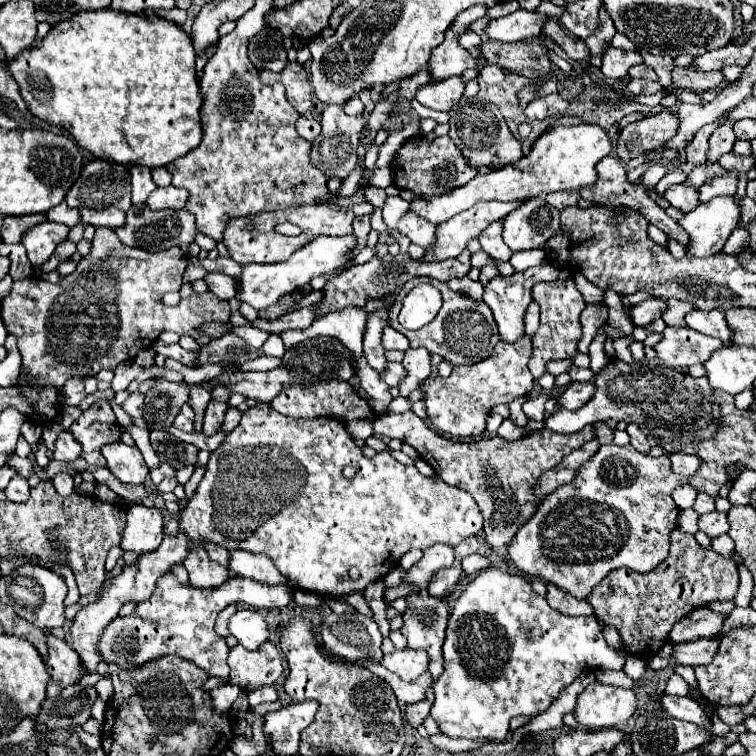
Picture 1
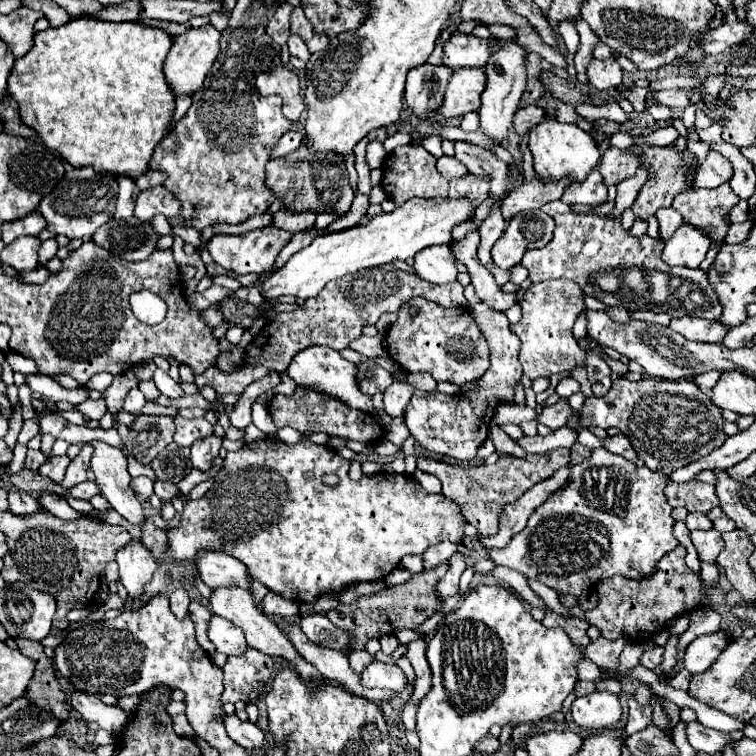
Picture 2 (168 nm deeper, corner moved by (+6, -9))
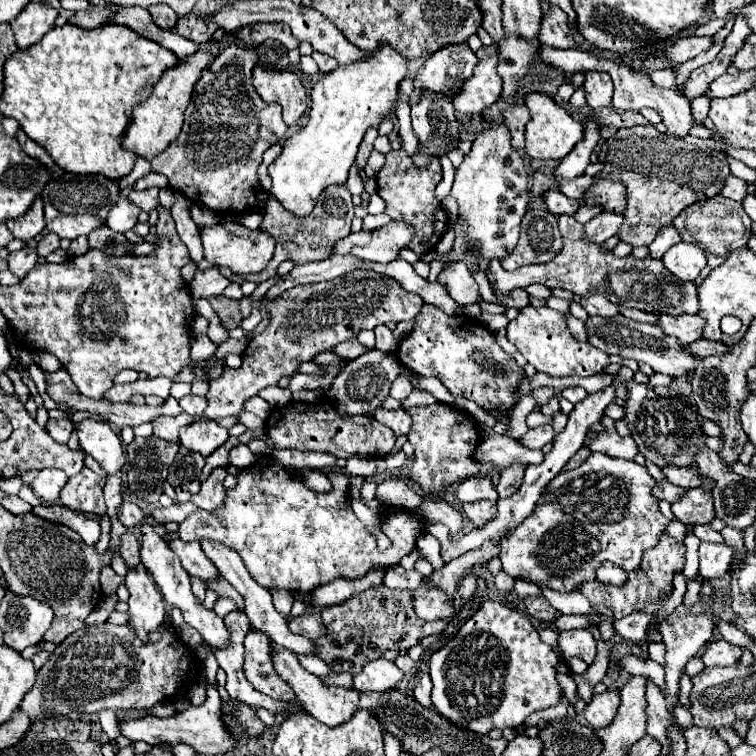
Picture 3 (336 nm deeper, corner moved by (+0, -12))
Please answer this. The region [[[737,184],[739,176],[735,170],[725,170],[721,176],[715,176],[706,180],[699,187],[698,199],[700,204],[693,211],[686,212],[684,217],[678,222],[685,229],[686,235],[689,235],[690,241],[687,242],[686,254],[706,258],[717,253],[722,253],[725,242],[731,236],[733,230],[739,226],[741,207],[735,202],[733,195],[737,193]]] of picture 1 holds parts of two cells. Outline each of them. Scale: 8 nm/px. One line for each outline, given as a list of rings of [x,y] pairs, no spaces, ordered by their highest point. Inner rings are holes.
[[[725,170],[721,176],[715,176],[706,180],[699,187],[698,199],[700,203],[708,202],[716,196],[733,196],[737,193],[737,184],[739,184],[739,176],[735,170]]]
[[[716,196],[686,212],[678,222],[689,235],[686,254],[706,258],[722,253],[725,242],[739,226],[741,209],[733,196]]]

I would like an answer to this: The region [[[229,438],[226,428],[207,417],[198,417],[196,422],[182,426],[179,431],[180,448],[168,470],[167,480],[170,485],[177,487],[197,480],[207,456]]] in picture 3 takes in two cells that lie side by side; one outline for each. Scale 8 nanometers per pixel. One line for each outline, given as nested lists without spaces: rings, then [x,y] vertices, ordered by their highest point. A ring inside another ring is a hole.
[[[198,417],[196,422],[182,426],[179,431],[180,445],[191,452],[198,452],[205,459],[229,438],[226,428],[207,417]]]
[[[180,445],[180,448],[173,460],[172,467],[169,467],[167,480],[171,486],[177,487],[197,480],[205,466],[206,459],[198,452],[191,452]]]

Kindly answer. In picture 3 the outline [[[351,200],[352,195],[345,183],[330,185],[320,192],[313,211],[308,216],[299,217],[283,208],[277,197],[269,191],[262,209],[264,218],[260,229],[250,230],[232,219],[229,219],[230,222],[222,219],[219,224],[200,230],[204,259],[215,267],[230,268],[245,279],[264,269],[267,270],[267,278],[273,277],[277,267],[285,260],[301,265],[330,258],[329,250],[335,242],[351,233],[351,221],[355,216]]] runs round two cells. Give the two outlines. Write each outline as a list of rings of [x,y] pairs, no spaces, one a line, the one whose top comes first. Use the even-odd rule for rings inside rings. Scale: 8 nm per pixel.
[[[345,183],[330,185],[320,192],[313,211],[308,216],[299,217],[283,208],[277,197],[269,191],[266,205],[262,209],[264,218],[260,229],[276,237],[277,244],[273,258],[266,267],[267,278],[273,277],[277,267],[285,260],[301,265],[330,258],[329,250],[335,242],[351,233],[351,221],[355,216],[351,200],[352,195]]]
[[[222,219],[219,224],[206,227],[200,230],[202,246],[204,248],[204,259],[215,267],[224,266],[241,275],[243,279],[248,275],[255,275],[266,269],[269,261],[273,258],[277,244],[276,237],[261,230],[250,230],[244,225],[236,223],[234,220]]]

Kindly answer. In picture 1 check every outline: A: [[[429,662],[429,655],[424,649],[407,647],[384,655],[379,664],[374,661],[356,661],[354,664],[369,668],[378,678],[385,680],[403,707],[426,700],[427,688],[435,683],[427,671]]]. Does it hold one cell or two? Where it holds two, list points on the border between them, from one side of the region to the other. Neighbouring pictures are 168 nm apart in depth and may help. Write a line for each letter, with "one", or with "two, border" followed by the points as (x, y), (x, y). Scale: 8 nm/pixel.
A: two, border (380, 664), (405, 681), (411, 681), (426, 671)

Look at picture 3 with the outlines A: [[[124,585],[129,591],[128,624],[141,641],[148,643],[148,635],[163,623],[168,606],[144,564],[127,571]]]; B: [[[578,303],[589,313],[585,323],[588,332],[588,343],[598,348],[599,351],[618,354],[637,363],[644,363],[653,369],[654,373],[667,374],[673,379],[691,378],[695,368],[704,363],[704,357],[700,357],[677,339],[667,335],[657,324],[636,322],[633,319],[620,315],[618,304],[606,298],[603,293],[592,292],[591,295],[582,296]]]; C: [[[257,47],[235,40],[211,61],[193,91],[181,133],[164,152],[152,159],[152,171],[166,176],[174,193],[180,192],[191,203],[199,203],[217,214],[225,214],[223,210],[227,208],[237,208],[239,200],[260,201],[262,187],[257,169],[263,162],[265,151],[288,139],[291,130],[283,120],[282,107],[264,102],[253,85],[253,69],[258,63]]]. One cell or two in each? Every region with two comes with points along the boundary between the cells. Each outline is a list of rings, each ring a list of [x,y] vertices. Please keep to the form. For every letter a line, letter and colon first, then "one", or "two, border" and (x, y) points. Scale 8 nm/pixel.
A: one
B: two, border (590, 315), (600, 315), (605, 318), (620, 315)
C: one

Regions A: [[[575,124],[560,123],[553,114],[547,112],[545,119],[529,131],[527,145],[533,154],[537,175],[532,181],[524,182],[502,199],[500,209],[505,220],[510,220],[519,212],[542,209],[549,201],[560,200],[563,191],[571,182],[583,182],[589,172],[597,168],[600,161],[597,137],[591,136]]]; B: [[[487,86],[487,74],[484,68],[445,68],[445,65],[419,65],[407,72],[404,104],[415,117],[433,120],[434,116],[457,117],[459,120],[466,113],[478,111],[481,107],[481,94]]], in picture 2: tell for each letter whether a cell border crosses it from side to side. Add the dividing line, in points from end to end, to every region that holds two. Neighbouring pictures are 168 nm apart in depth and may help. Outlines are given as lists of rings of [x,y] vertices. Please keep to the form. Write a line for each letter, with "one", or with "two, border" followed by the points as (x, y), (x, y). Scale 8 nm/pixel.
A: two, border (536, 178), (545, 180), (566, 178), (570, 182)
B: two, border (454, 70), (448, 78), (442, 103), (437, 110), (438, 114)

